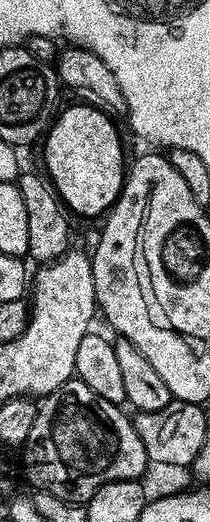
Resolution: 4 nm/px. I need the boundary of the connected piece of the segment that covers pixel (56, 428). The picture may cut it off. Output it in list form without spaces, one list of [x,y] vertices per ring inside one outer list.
[[[73,377],[68,383],[45,396],[38,404],[38,409],[25,444],[27,475],[31,478],[32,488],[48,491],[70,503],[86,504],[93,497],[93,493],[97,493],[97,489],[101,489],[101,485],[109,481],[144,478],[143,474],[149,468],[145,445],[141,445],[141,437],[134,422],[129,415],[127,419],[120,404],[97,397],[97,393],[89,389],[89,385],[85,385],[78,377]]]

